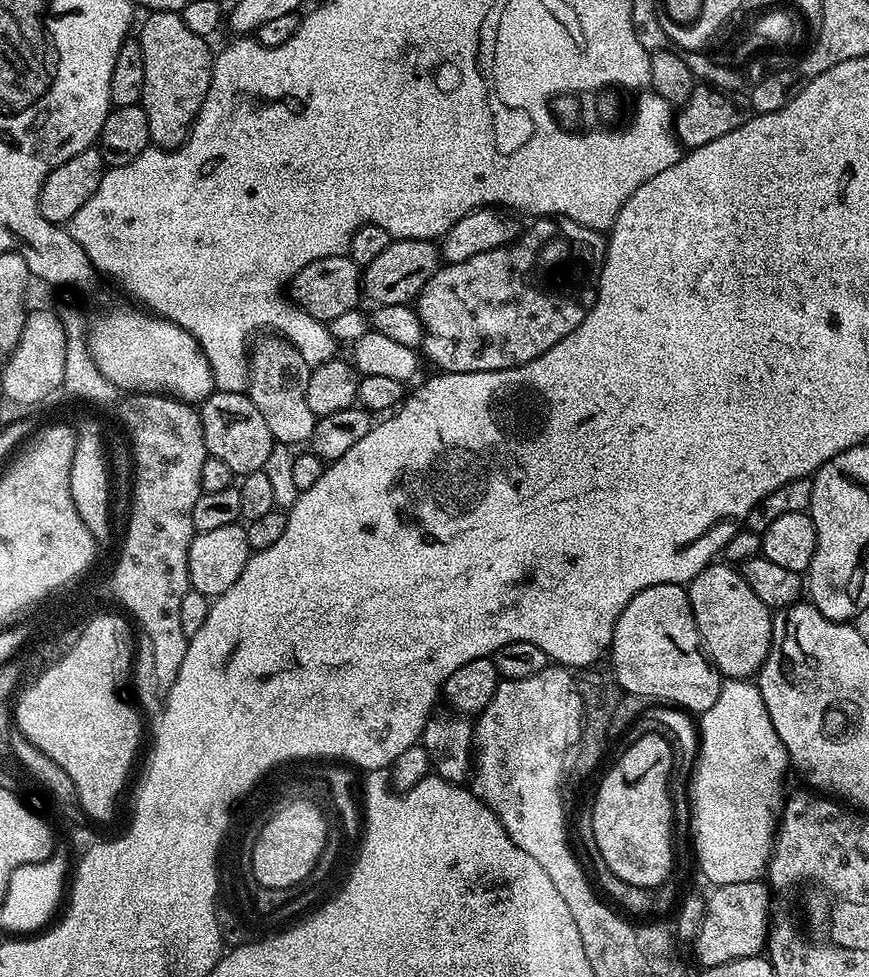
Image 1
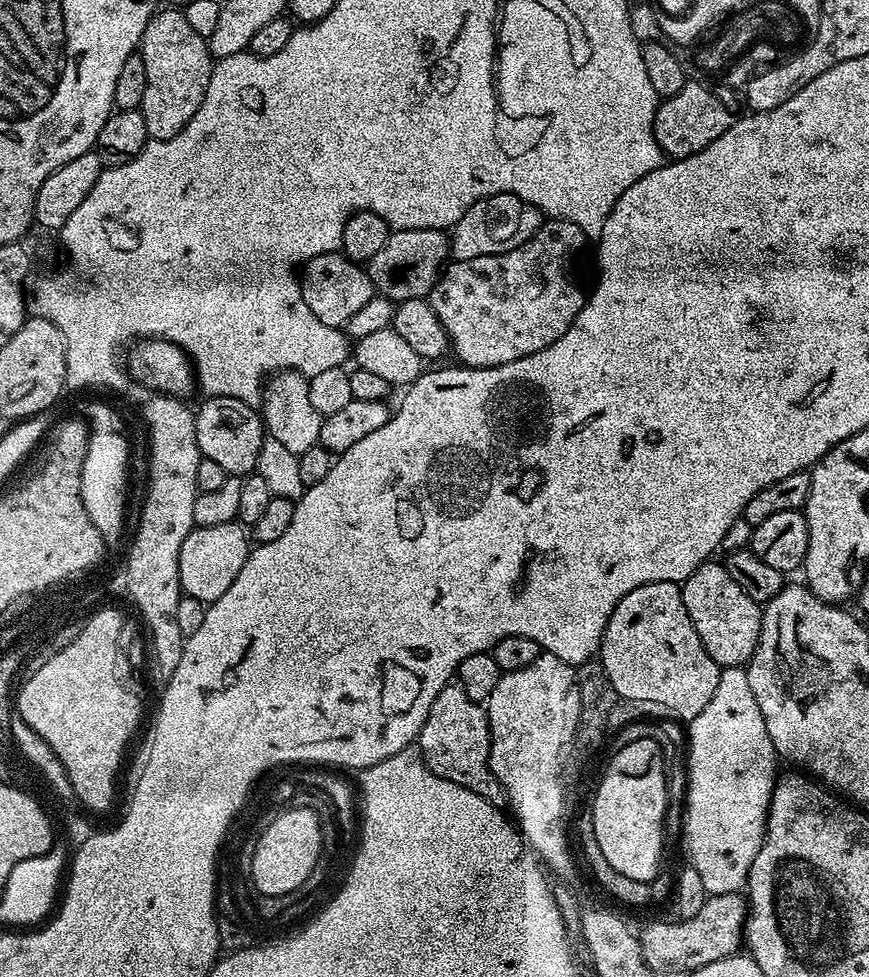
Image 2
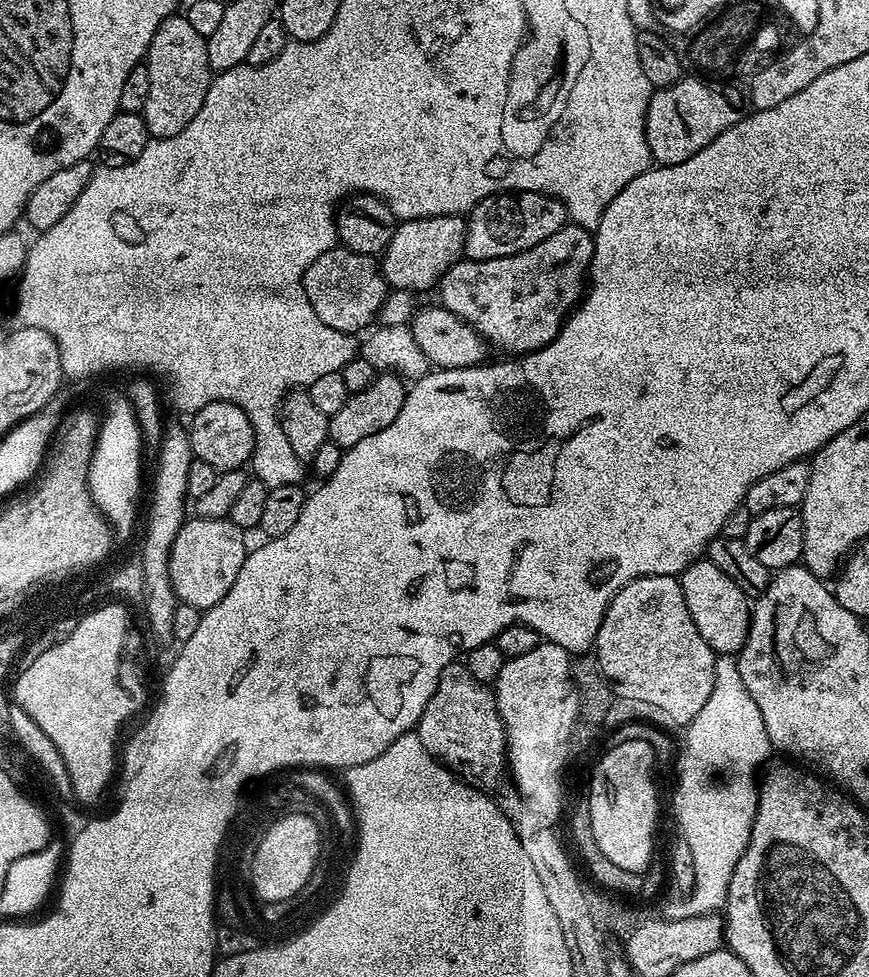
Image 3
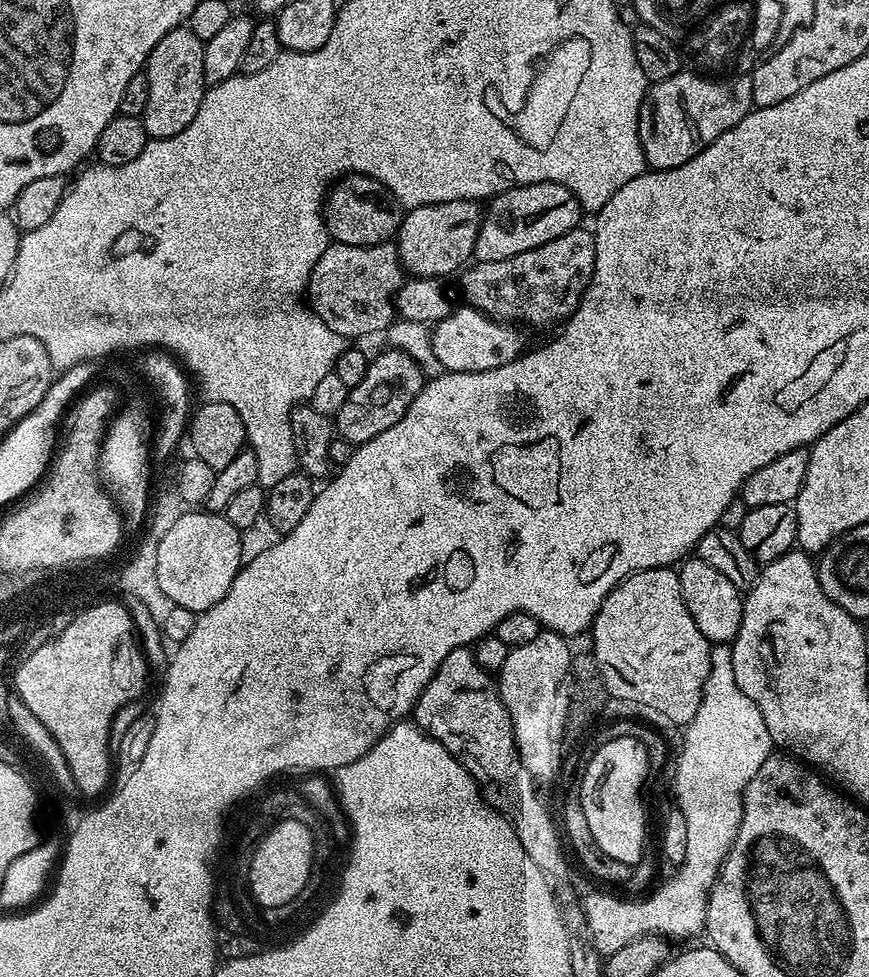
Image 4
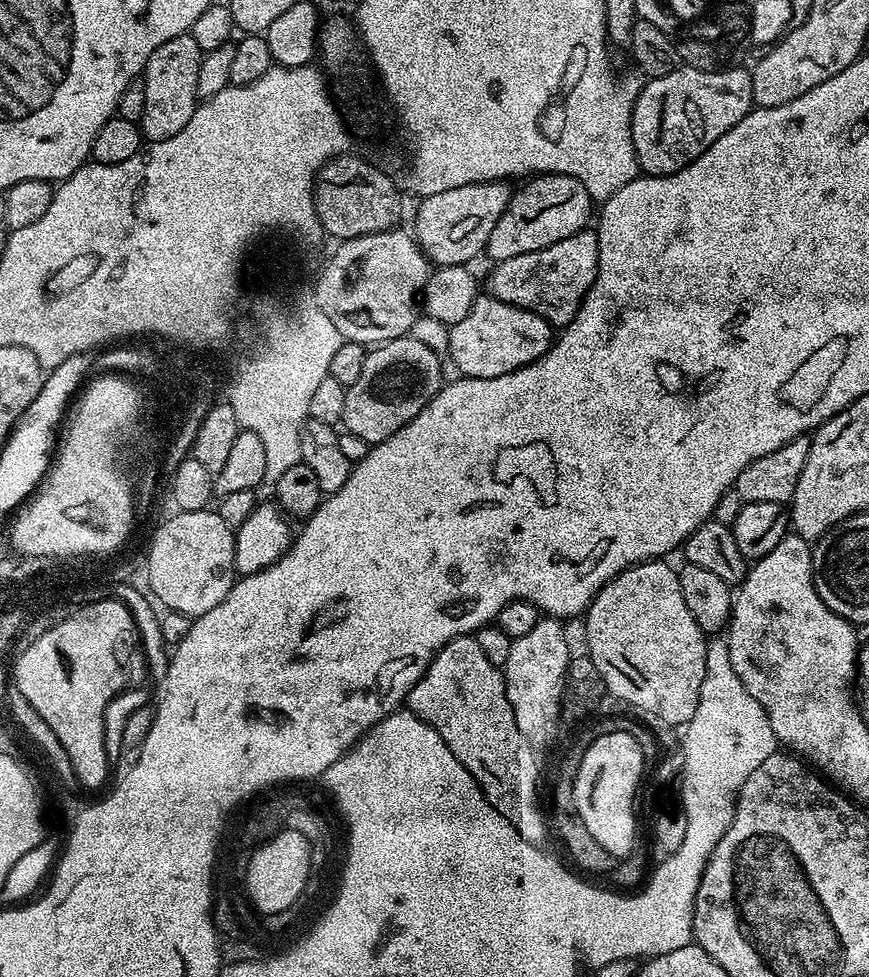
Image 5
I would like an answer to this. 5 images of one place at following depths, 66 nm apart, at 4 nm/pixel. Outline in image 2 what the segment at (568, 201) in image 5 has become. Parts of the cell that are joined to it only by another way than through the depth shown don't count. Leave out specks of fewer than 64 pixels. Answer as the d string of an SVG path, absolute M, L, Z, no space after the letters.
M494 194L474 202L462 218L450 229L450 256L452 260L486 258L490 254L506 254L522 246L540 228L542 213L530 202L514 194Z

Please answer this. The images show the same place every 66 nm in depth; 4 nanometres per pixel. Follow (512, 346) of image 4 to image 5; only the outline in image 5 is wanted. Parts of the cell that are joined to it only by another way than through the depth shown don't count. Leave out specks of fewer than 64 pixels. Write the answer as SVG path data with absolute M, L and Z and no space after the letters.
M490 294L477 295L474 306L462 322L448 329L449 342L446 356L452 359L461 377L498 378L498 374L510 374L546 354L554 339L553 325L546 318L534 314L516 304L496 300Z

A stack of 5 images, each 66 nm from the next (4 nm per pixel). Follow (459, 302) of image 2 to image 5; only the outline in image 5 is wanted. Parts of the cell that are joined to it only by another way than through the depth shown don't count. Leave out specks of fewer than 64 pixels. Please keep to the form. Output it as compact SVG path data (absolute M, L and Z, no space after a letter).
M595 231L575 232L570 234L570 238L562 238L562 242L554 242L554 246L546 246L530 254L518 254L518 258L506 258L493 263L492 273L488 276L487 291L496 300L504 300L508 304L516 304L519 308L530 310L546 318L553 326L563 326L571 322L574 314L578 314L585 294L592 289L597 266L598 238Z

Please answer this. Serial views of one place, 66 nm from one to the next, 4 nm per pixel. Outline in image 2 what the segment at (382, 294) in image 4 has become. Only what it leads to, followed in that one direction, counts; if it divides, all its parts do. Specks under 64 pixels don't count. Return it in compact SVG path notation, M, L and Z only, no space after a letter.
M339 251L318 254L318 258L303 265L300 293L306 306L310 306L310 314L314 314L318 322L331 328L343 329L350 318L354 318L354 314L358 314L358 310L370 302L374 289L365 265L351 260L343 251Z

